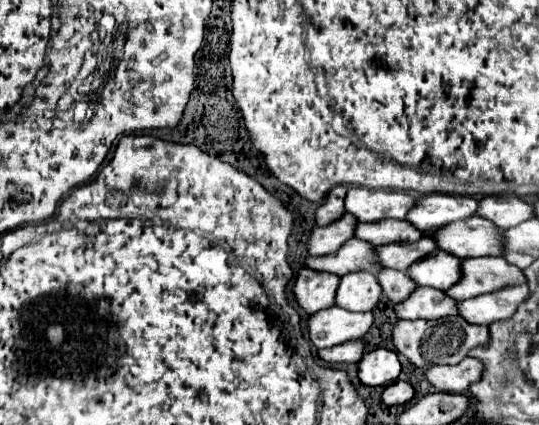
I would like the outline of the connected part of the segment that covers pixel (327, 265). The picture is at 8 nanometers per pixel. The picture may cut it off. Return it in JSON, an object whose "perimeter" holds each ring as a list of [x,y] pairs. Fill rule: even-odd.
{"perimeter":[[[349,239],[335,253],[321,255],[321,257],[305,257],[303,267],[313,269],[313,271],[337,273],[339,277],[343,277],[345,273],[377,267],[377,265],[373,265],[373,261],[369,261],[371,251],[373,251],[373,245],[365,245],[365,241]]]}

